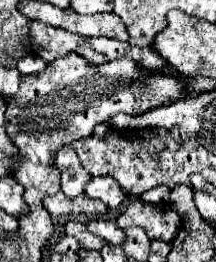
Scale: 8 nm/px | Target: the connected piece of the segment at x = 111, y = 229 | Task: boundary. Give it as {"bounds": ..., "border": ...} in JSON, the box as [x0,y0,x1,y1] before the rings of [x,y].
{"bounds":[87,218,127,244],"border":[[[97,218],[97,220],[91,220],[91,222],[87,224],[87,228],[89,228],[93,234],[105,238],[105,240],[111,242],[111,244],[123,244],[123,240],[127,238],[125,232],[117,226],[117,222],[115,222],[113,218]]]}

